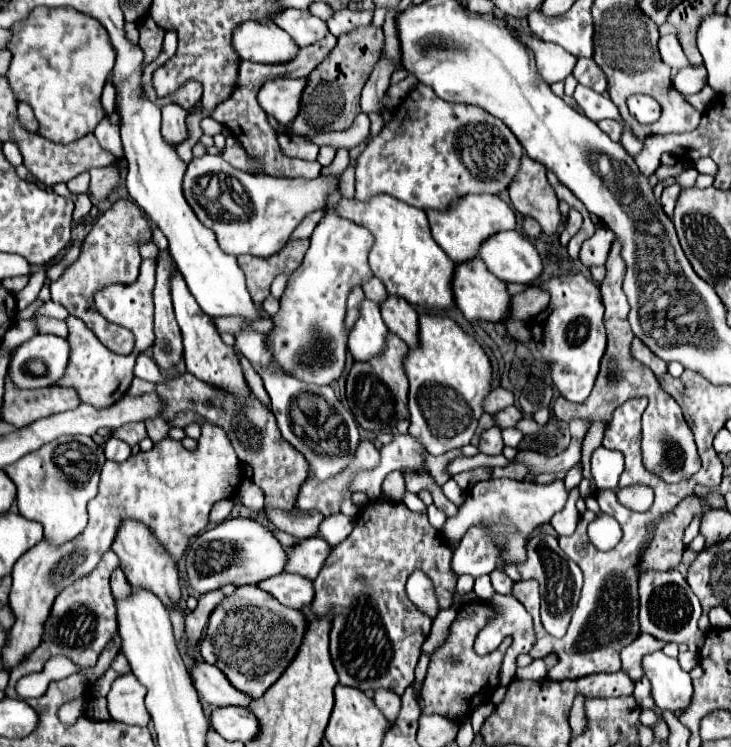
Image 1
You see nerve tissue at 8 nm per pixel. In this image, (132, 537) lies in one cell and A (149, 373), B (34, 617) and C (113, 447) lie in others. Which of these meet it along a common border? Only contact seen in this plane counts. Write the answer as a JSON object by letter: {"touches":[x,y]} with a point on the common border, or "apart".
{"A":"apart","B":{"touches":[152,535]},"C":"apart"}

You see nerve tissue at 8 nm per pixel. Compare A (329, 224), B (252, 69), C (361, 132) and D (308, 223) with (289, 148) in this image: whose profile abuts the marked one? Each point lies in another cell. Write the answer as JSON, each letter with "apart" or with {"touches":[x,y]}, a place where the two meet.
{"A":"apart","B":{"touches":[289,155]},"C":{"touches":[310,141]},"D":"apart"}

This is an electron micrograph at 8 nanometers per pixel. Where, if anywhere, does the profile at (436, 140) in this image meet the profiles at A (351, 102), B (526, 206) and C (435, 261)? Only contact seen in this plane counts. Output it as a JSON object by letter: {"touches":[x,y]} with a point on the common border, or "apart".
{"A":"apart","B":{"touches":[515,173]},"C":{"touches":[392,197]}}

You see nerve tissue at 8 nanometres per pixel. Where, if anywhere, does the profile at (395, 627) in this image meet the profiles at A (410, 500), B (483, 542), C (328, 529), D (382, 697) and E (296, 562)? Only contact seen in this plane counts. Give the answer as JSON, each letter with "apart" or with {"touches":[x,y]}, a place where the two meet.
{"A":{"touches":[411,509]},"B":{"touches":[450,566]},"C":{"touches":[348,536]},"D":{"touches":[389,690]},"E":{"touches":[324,564]}}

